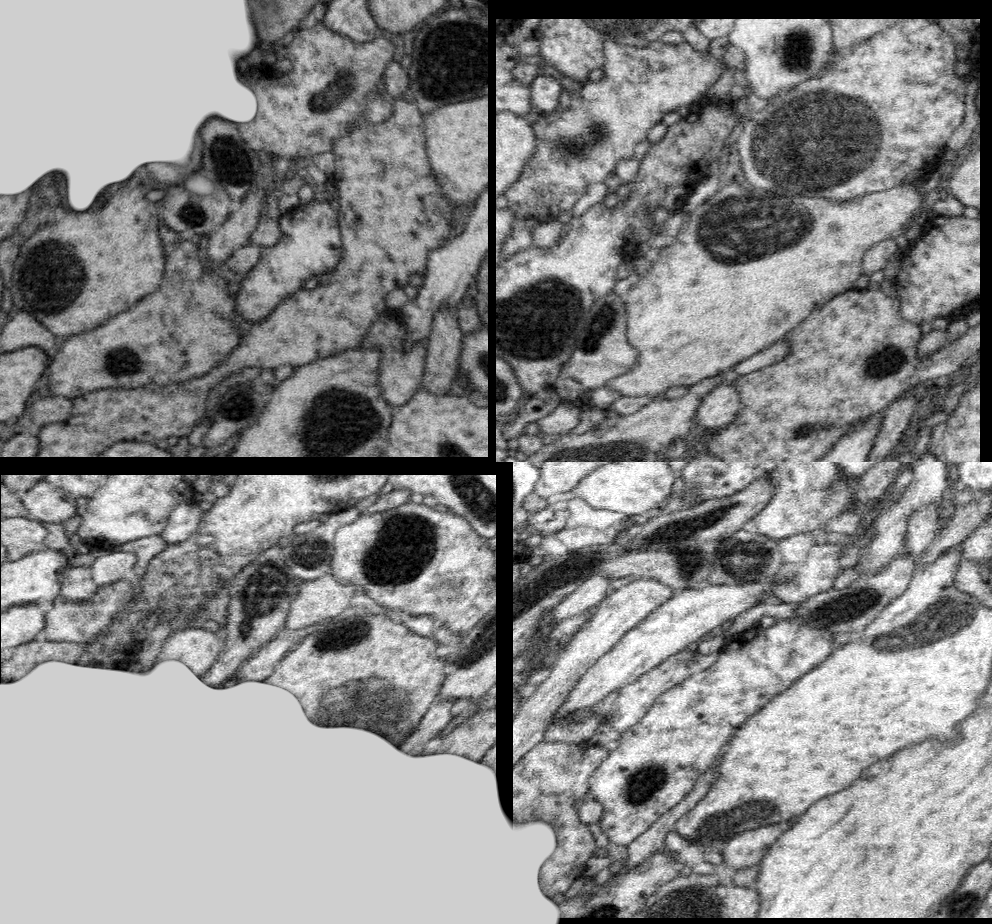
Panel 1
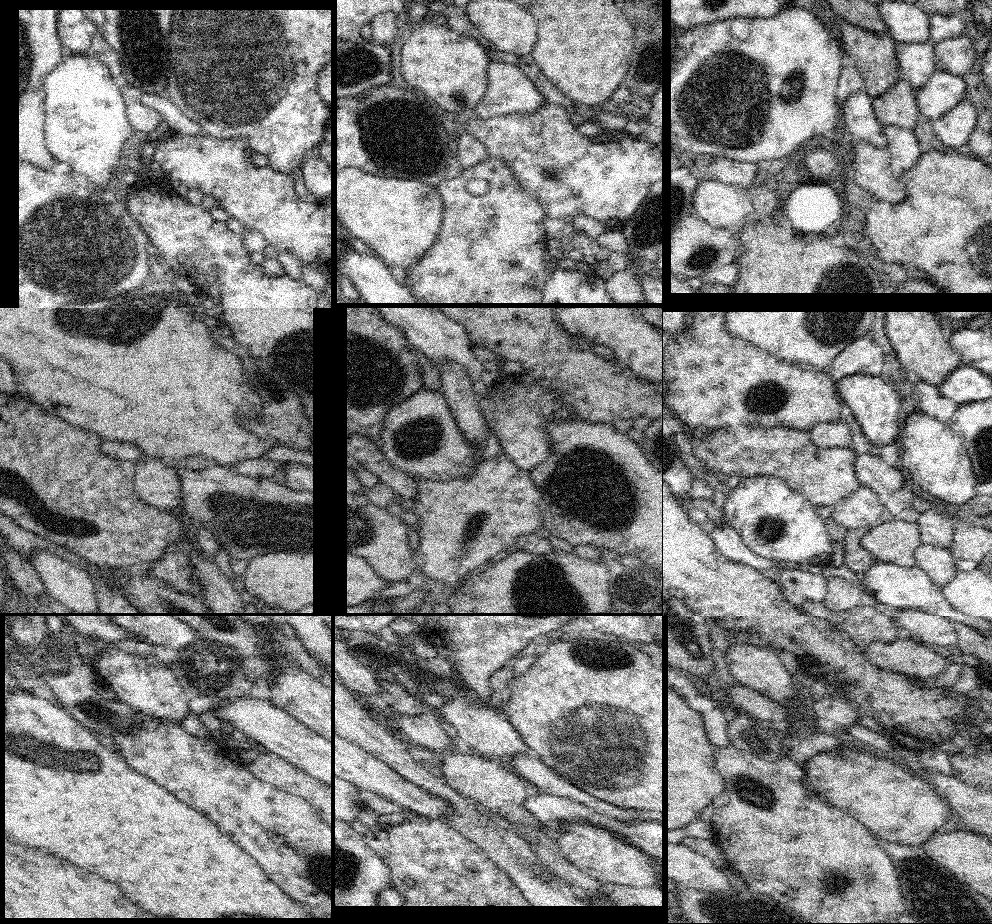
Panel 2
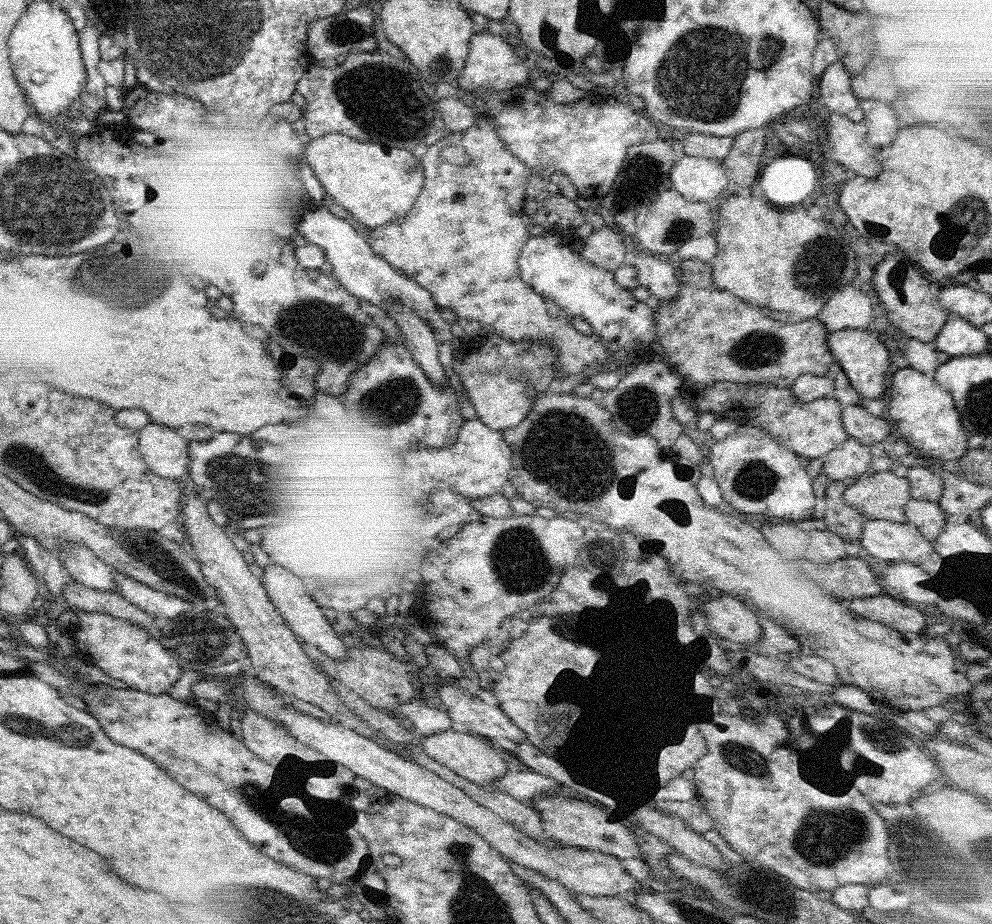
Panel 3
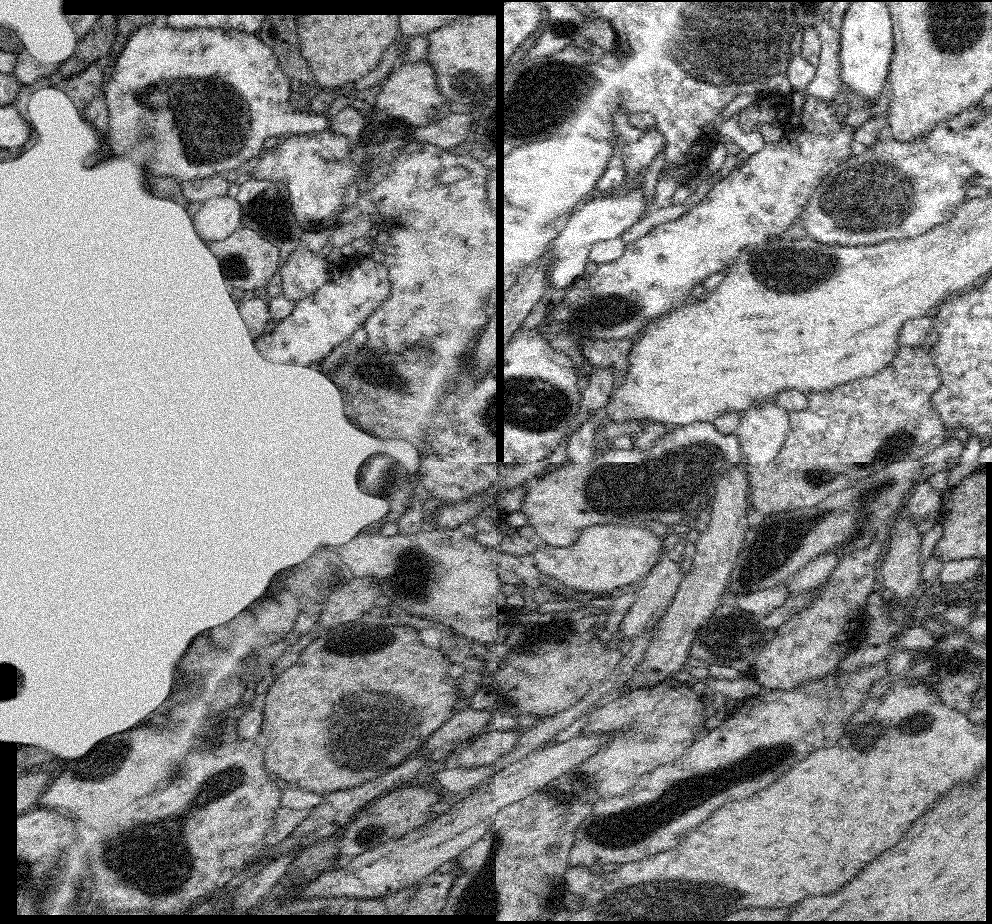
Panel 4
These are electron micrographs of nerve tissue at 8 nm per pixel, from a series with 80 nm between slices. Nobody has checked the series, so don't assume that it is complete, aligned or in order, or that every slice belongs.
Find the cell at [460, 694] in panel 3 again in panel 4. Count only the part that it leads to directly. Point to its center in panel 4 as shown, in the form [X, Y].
[463, 724]

